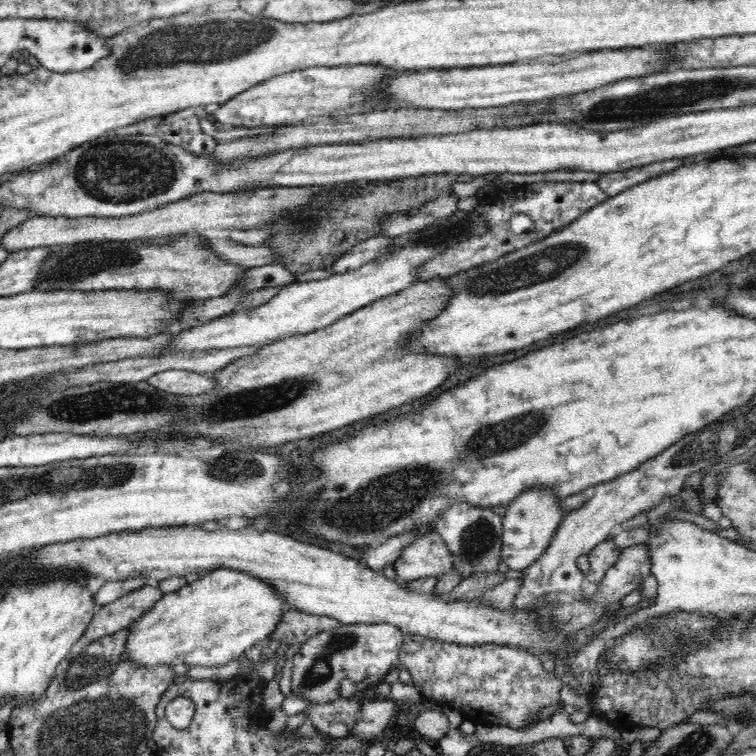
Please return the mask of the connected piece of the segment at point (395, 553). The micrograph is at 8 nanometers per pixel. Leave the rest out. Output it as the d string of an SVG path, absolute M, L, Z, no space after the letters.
M430 527L422 531L407 531L402 535L391 537L390 539L382 540L379 543L365 549L362 552L361 562L364 562L368 569L372 571L382 572L386 566L396 562L401 555L401 550L410 546L412 542L416 542L420 536L431 531Z

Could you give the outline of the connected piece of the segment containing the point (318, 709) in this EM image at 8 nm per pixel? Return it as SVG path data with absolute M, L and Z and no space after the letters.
M348 697L326 704L312 704L305 714L319 732L332 738L344 738L359 717L361 704L355 697Z

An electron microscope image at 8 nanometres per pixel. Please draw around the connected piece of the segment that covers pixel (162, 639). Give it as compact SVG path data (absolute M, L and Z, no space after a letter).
M221 569L202 575L200 580L188 583L177 591L162 595L138 620L129 624L129 662L136 666L222 666L231 660L254 653L256 644L265 641L274 632L281 614L288 608L285 598L266 584L242 572Z

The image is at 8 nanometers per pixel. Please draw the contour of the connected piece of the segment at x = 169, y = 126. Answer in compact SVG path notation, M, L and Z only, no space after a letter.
M173 113L150 117L144 119L141 132L154 135L161 142L184 147L196 155L212 155L218 142L202 131L198 119L197 115L180 118L180 114Z

